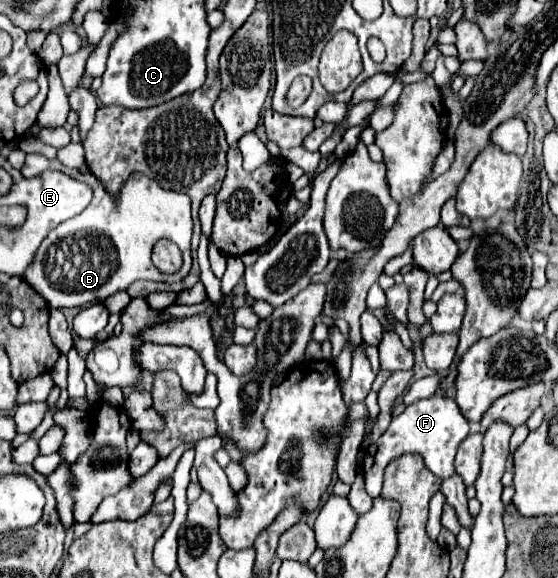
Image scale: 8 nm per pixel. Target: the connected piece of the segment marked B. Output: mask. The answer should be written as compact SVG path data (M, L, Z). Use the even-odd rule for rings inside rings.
M68 169L68 175L88 183L94 189L94 199L84 213L60 223L48 233L32 259L32 265L24 271L24 281L28 281L50 307L86 307L96 301L102 303L106 297L124 291L138 279L178 283L188 275L192 267L192 215L188 195L166 191L142 173L132 173L116 197L108 193L92 173L82 175L76 169ZM160 239L174 241L182 251L184 265L174 275L160 273L150 259L152 247Z

